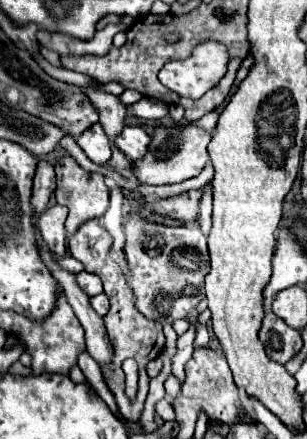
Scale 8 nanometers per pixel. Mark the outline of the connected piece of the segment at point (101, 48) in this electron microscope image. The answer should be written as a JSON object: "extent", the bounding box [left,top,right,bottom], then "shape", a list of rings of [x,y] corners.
{"extent":[83,16,133,56],"shape":[[[125,16],[121,26],[107,26],[107,28],[103,28],[103,30],[99,30],[91,40],[85,40],[85,42],[83,42],[83,54],[105,56],[105,54],[111,50],[111,40],[113,40],[113,36],[115,36],[117,32],[125,30],[131,22],[133,22],[133,18],[131,18],[131,16]]]}

